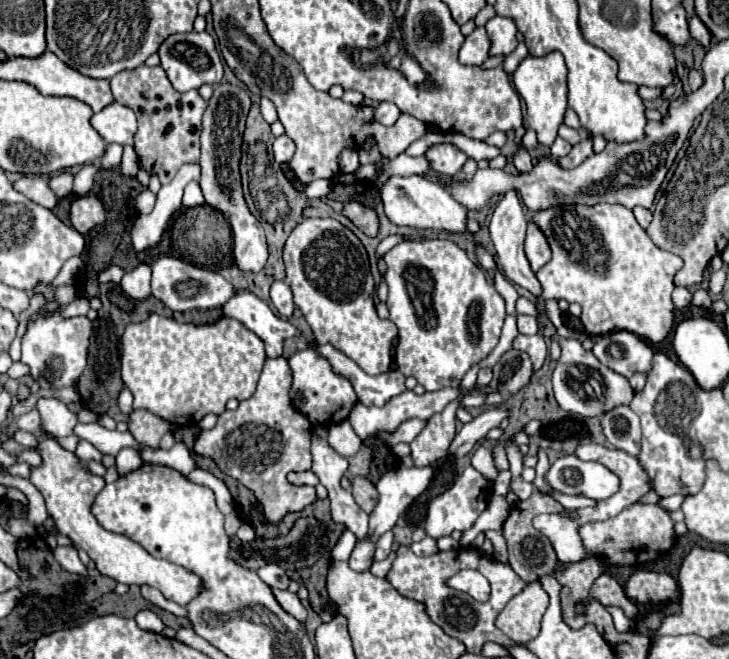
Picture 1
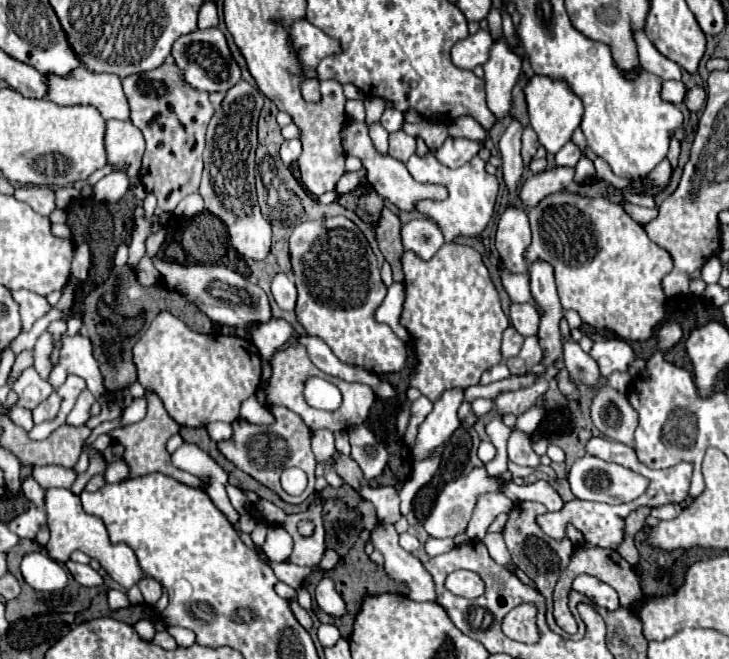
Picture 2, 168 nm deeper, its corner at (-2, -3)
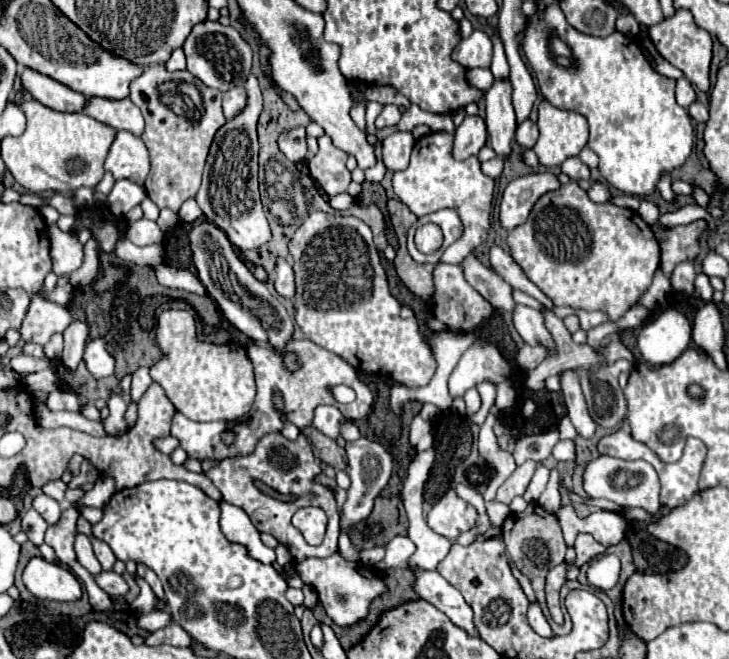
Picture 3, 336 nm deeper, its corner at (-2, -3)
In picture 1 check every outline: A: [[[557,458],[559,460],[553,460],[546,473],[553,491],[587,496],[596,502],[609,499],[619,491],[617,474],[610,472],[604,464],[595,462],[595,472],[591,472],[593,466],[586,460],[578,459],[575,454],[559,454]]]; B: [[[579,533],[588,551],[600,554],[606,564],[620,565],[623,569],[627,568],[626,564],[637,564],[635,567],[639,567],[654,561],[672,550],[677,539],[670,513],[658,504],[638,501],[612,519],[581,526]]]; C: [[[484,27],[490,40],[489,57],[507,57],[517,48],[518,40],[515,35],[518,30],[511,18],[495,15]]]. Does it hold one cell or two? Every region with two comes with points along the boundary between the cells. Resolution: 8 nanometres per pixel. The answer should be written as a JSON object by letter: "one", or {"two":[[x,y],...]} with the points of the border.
{"A":"one","B":"one","C":"one"}

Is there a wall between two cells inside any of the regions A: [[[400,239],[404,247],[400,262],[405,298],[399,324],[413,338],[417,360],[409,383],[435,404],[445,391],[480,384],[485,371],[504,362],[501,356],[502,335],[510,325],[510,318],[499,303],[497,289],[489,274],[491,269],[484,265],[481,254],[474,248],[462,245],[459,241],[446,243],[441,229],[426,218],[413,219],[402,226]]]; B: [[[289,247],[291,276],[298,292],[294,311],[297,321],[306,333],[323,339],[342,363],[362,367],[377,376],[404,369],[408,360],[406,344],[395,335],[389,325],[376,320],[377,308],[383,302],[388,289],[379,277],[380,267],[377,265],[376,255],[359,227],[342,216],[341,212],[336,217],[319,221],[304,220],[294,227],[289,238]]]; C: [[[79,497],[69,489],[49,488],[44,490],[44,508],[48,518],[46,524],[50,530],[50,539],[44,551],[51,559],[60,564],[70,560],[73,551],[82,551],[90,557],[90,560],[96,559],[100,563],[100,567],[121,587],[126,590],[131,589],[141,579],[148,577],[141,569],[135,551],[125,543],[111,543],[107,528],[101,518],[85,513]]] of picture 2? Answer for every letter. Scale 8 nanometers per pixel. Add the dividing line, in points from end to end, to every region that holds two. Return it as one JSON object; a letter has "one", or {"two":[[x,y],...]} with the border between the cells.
{"A":{"two":[[445,243],[428,259],[422,258],[413,250],[404,250]]},"B":"one","C":"one"}

